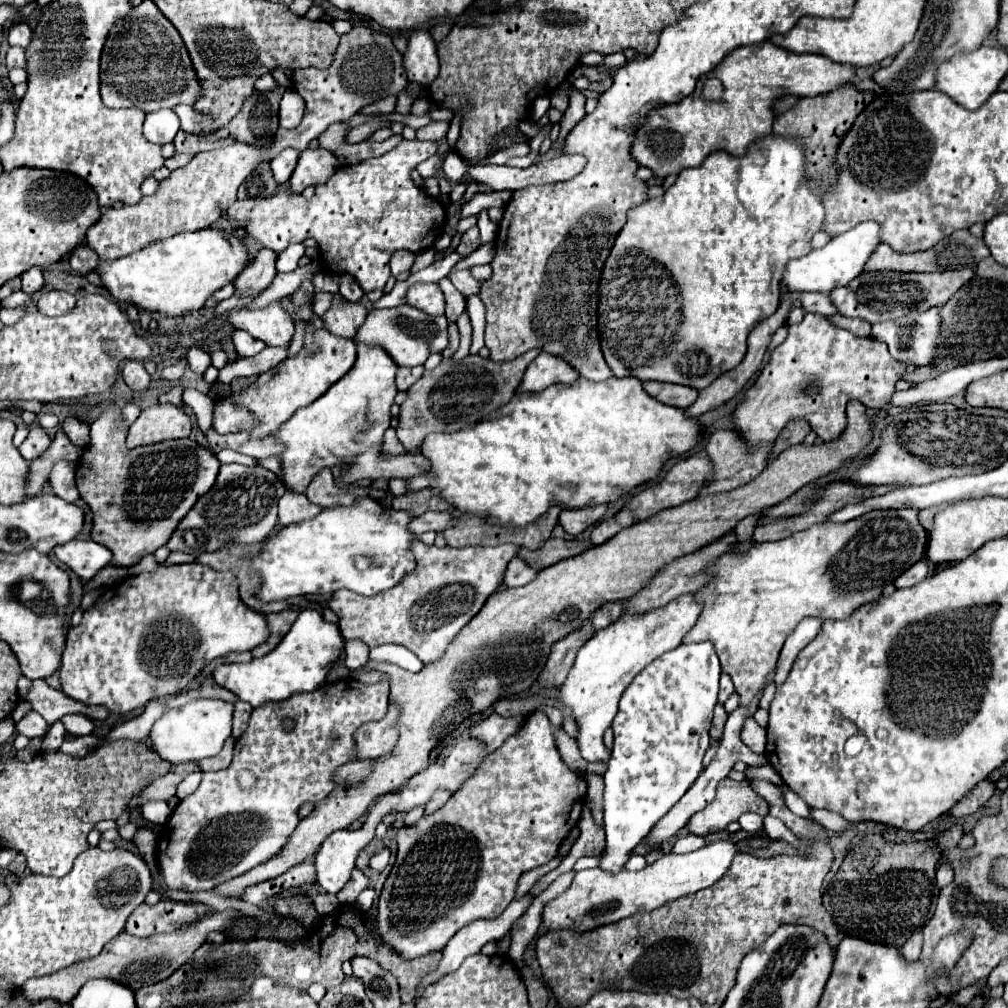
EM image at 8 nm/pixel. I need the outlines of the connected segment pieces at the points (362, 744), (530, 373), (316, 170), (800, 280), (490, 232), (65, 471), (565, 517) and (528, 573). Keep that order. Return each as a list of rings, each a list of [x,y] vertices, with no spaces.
[[[390,707],[388,715],[382,721],[366,723],[356,731],[356,759],[376,759],[378,755],[386,755],[386,751],[394,747],[398,733],[394,731],[394,727],[390,727],[390,723],[394,723],[394,707]]]
[[[540,353],[526,369],[518,391],[540,391],[552,383],[574,383],[578,371],[558,355]]]
[[[304,149],[300,151],[298,165],[290,177],[290,189],[294,193],[302,193],[304,187],[316,185],[316,183],[326,183],[330,175],[338,169],[338,159],[326,151],[326,149]]]
[[[866,221],[856,225],[854,229],[834,237],[822,249],[814,249],[800,259],[792,259],[786,263],[782,271],[782,283],[790,293],[830,293],[836,287],[848,285],[854,277],[858,277],[864,269],[866,259],[876,249],[878,241],[878,223]]]
[[[480,211],[478,213],[478,223],[480,223],[480,245],[486,245],[486,243],[492,243],[496,239],[496,225],[488,219],[488,213],[486,211]]]
[[[66,459],[56,461],[50,471],[48,483],[50,483],[54,495],[58,495],[60,499],[64,499],[68,503],[78,501],[78,489],[74,483],[74,467],[70,461],[66,461]]]
[[[592,505],[592,507],[582,507],[582,509],[562,509],[560,513],[560,525],[570,533],[570,535],[580,535],[588,527],[596,525],[606,513],[606,505]]]
[[[514,557],[514,559],[508,563],[506,575],[504,575],[504,583],[506,583],[508,587],[522,587],[522,585],[530,583],[532,579],[536,579],[538,573],[540,573],[540,569],[534,569],[534,567],[528,565],[524,559]]]

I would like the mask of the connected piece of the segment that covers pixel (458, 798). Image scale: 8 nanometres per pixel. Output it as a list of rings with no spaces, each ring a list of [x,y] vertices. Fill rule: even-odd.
[[[540,711],[528,715],[524,729],[520,729],[516,735],[508,737],[502,747],[498,747],[490,757],[486,757],[486,763],[482,763],[482,767],[474,773],[474,779],[466,781],[466,787],[462,787],[462,791],[458,791],[458,795],[452,795],[448,799],[448,803],[442,809],[438,809],[434,815],[422,817],[416,825],[402,827],[398,831],[398,835],[396,835],[398,857],[396,857],[396,863],[394,863],[386,883],[384,883],[384,889],[382,889],[380,901],[378,901],[378,925],[376,927],[378,927],[380,939],[394,953],[398,953],[402,959],[416,959],[416,957],[422,957],[422,955],[428,955],[428,953],[434,953],[434,951],[442,951],[444,945],[448,943],[448,939],[456,931],[460,931],[464,925],[468,925],[476,919],[494,919],[494,917],[498,917],[508,907],[508,903],[514,899],[514,891],[516,891],[516,883],[518,883],[520,875],[524,871],[530,871],[530,869],[540,867],[540,865],[548,863],[550,859],[554,859],[560,843],[576,827],[584,801],[586,801],[586,781],[584,781],[582,775],[572,773],[564,765],[564,761],[560,759],[560,755],[556,751],[556,745],[554,745],[554,727],[550,725],[548,717]]]

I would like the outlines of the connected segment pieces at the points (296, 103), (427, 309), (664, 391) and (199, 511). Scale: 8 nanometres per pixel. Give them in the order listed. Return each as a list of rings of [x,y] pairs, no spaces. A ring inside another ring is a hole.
[[[288,89],[280,101],[280,111],[278,111],[280,127],[284,129],[298,127],[302,121],[302,115],[304,115],[304,99],[294,89]]]
[[[416,283],[406,293],[406,303],[428,315],[444,313],[444,295],[436,283]]]
[[[644,381],[642,385],[650,397],[658,399],[664,405],[672,405],[672,407],[680,407],[680,409],[686,409],[698,397],[698,391],[684,387],[684,385],[660,383],[660,381]]]
[[[226,463],[220,467],[214,487],[202,495],[190,513],[178,523],[176,531],[168,539],[170,551],[184,551],[188,555],[200,555],[204,551],[218,551],[230,543],[260,543],[276,527],[278,499],[286,493],[282,481],[268,469],[256,465]]]

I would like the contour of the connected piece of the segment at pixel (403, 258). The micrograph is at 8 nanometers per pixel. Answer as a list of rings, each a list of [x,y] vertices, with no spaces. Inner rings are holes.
[[[396,251],[390,259],[390,267],[392,267],[392,275],[400,275],[402,271],[408,271],[414,263],[414,253],[410,251]]]

